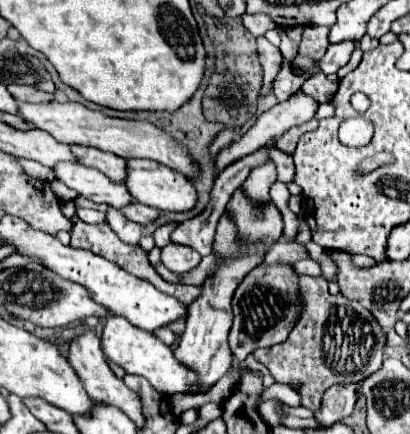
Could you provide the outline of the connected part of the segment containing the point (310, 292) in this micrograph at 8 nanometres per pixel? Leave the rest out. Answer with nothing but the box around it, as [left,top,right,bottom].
[253,276,385,412]

